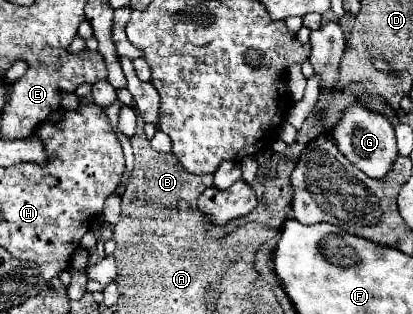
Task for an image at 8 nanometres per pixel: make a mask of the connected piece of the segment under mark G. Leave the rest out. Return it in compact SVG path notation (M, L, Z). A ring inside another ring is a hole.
M353 101L351 107L345 111L345 117L333 131L333 137L337 139L339 151L345 157L349 157L349 161L357 169L361 169L367 177L373 177L373 179L385 177L397 159L397 145L395 145L395 133L391 123L383 115L365 109L365 105L357 101Z

